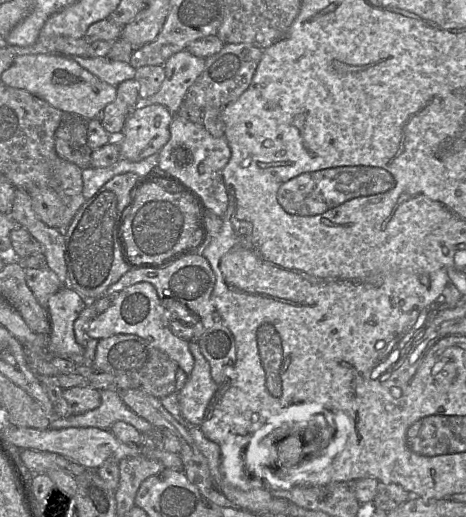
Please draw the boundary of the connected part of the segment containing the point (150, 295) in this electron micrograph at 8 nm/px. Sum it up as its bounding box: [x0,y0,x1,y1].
[87,282,194,376]

